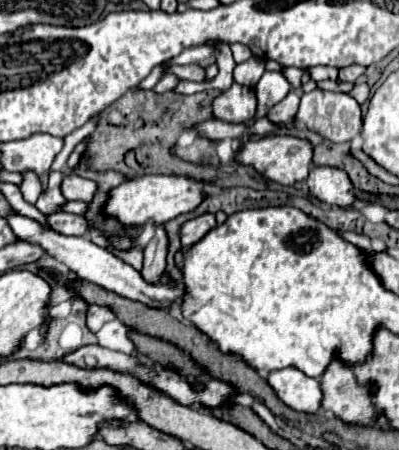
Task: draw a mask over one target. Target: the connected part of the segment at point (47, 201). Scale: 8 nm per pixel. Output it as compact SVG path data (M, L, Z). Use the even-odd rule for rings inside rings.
M51 172L47 188L41 192L39 200L35 202L35 208L39 212L43 212L45 216L63 212L63 206L69 202L61 192L61 182L63 182L63 174L61 172Z

